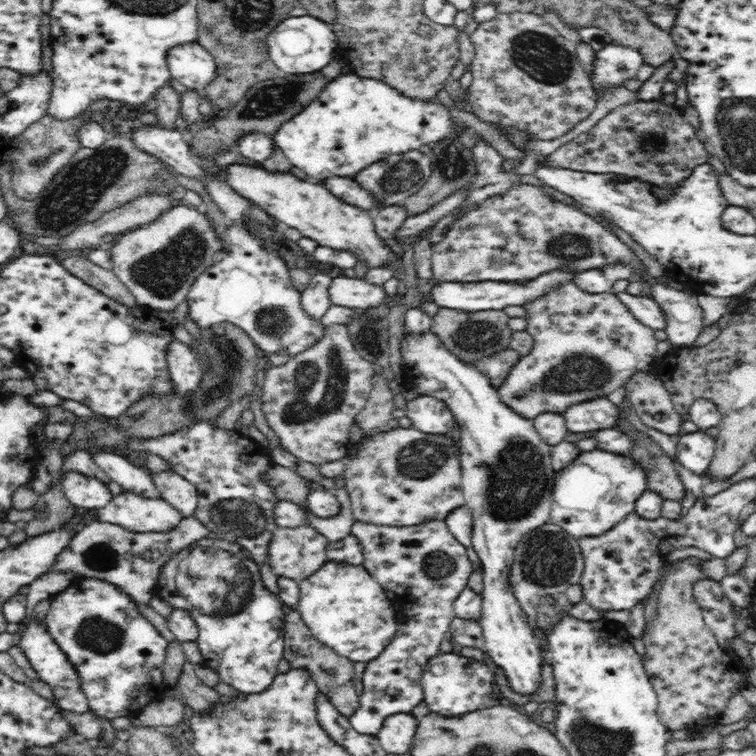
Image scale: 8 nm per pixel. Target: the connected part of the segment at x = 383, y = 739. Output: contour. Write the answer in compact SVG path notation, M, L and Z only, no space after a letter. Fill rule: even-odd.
M412 713L391 714L375 736L386 752L404 754L411 748L417 726L418 719Z

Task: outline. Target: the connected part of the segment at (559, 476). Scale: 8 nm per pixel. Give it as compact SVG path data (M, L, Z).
M596 449L594 452L582 452L566 468L555 474L552 489L552 500L549 522L560 526L569 536L577 541L590 536L604 535L607 530L614 528L625 516L635 510L635 502L648 489L648 479L644 469L634 459L623 453L613 453L607 450Z

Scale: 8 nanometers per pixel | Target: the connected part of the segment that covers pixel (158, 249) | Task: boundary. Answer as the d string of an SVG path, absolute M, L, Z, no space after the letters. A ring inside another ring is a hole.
M180 205L154 222L123 233L107 249L112 272L128 287L138 305L171 311L185 300L196 277L212 266L212 256L222 250L222 245L206 213Z

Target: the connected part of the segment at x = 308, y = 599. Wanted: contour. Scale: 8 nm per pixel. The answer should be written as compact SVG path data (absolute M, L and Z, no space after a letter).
M328 561L298 584L300 597L295 609L304 624L320 642L352 662L375 659L399 630L386 590L361 565Z

